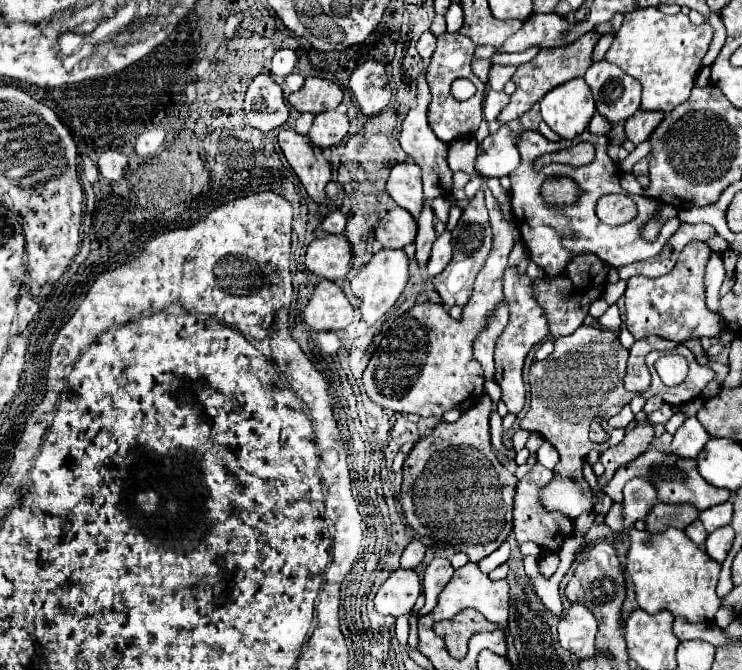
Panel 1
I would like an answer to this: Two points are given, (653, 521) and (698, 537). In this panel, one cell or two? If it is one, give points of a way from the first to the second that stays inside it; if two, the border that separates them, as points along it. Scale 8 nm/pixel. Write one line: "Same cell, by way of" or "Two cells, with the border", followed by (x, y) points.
Two cells, with the border (684, 530), (698, 518)

